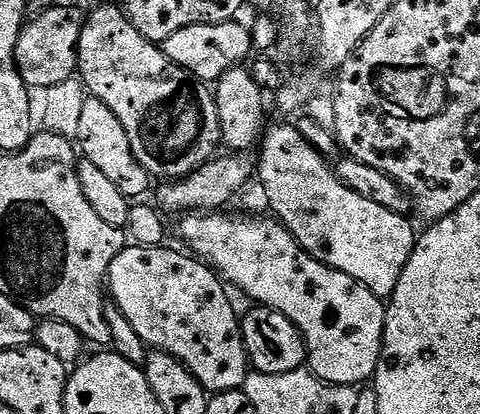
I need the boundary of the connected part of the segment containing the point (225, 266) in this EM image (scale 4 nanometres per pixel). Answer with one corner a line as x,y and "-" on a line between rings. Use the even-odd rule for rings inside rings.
187,213
182,216
183,219
179,223
179,235
192,247
190,250
202,262
206,263
208,267
214,269
228,284
236,283
252,302
260,306
272,308
274,311
281,313
283,316
289,317
295,325
297,325
300,333
303,335
303,340
306,341
307,347
307,367
309,371
321,381
330,385
347,385
358,386
359,383
367,380
367,382
374,376
377,367
377,361
380,360
381,349
383,348
384,337
384,317
386,315
386,304
384,300
379,299
376,295
368,289
361,282
357,282
355,278
349,277
348,274
341,273
340,270
335,270
332,267
325,265
323,262
317,261
311,254
305,253
304,249
292,237
286,226
279,220
273,217
255,217
253,219
230,219
229,216
223,215
227,213

